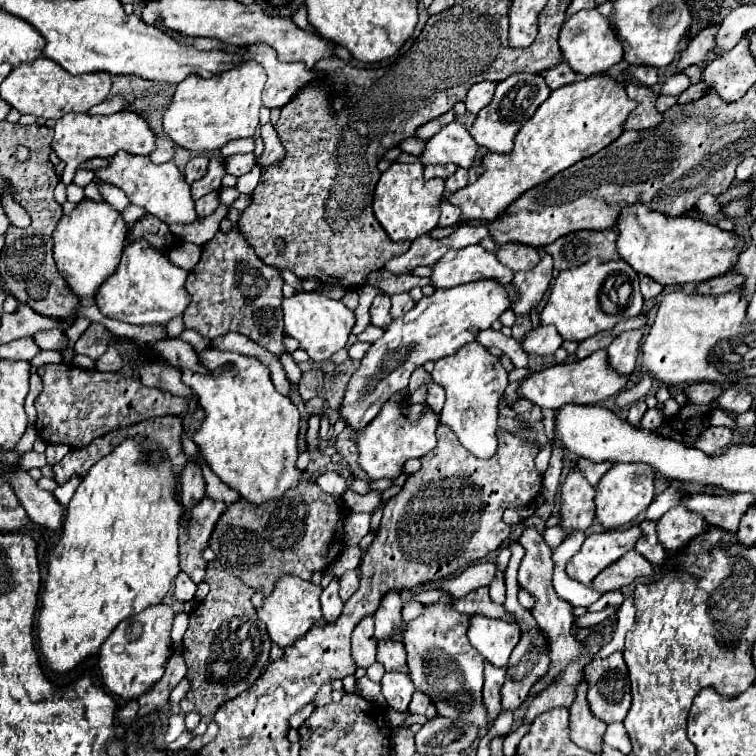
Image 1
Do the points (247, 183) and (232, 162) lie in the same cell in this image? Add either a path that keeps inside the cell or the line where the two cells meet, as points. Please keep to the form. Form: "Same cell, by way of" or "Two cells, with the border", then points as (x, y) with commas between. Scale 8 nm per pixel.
Two cells, with the border (238, 177), (243, 176), (244, 174), (248, 174), (248, 172), (251, 172), (257, 165)

